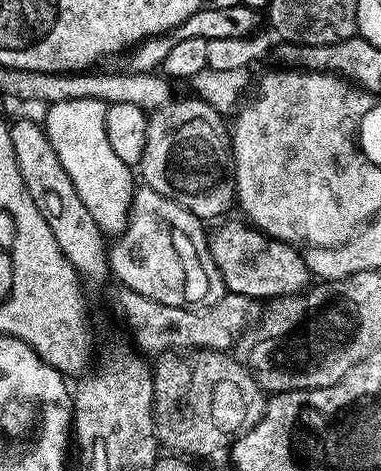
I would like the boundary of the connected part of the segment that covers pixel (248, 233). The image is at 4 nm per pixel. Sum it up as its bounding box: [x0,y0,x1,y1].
[209,224,310,302]

